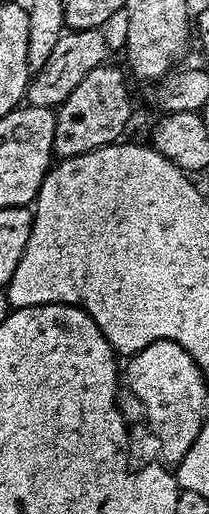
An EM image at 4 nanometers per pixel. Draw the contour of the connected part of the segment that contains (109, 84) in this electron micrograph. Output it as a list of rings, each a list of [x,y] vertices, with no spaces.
[[[113,63],[95,67],[95,71],[90,71],[79,82],[79,87],[67,95],[65,102],[57,106],[53,151],[58,158],[78,157],[124,138],[121,136],[133,117],[133,101],[129,98],[129,85],[125,82],[126,70],[122,69],[116,69]]]

